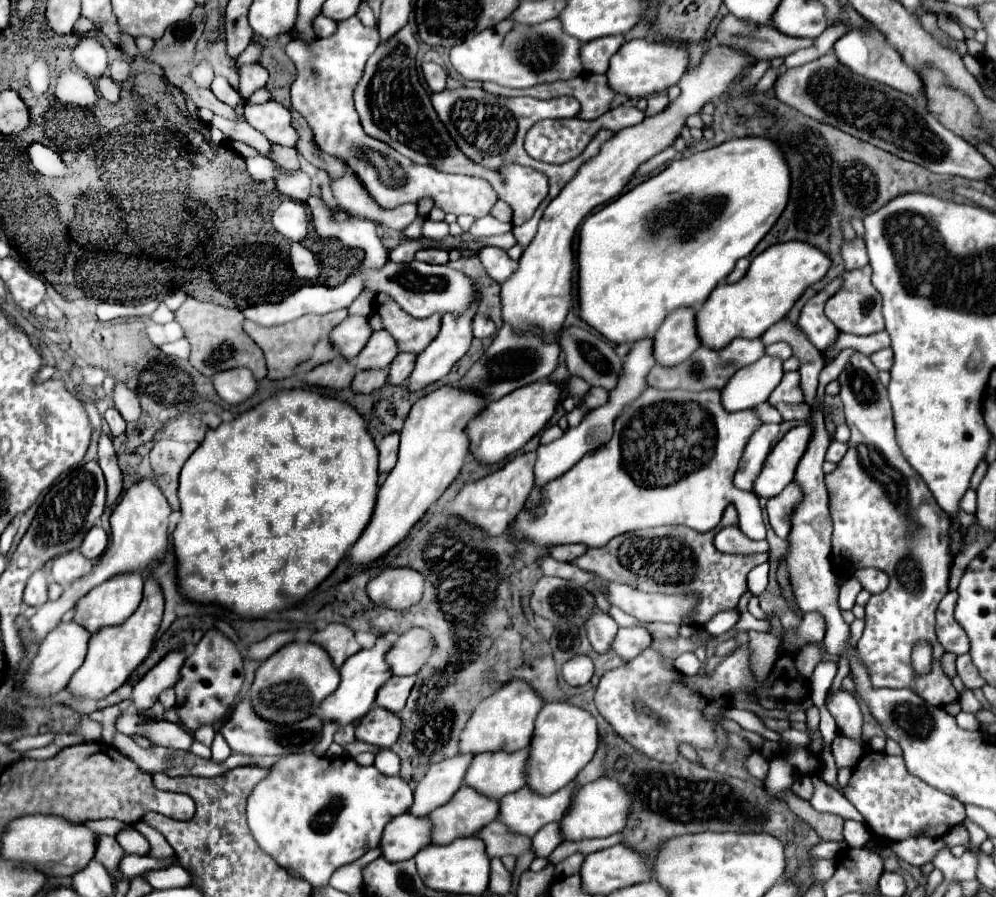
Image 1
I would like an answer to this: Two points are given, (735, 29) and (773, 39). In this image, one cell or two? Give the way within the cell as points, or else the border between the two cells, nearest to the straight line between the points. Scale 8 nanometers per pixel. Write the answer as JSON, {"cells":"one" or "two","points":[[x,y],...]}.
{"cells":"one","points":[[754,34]]}

